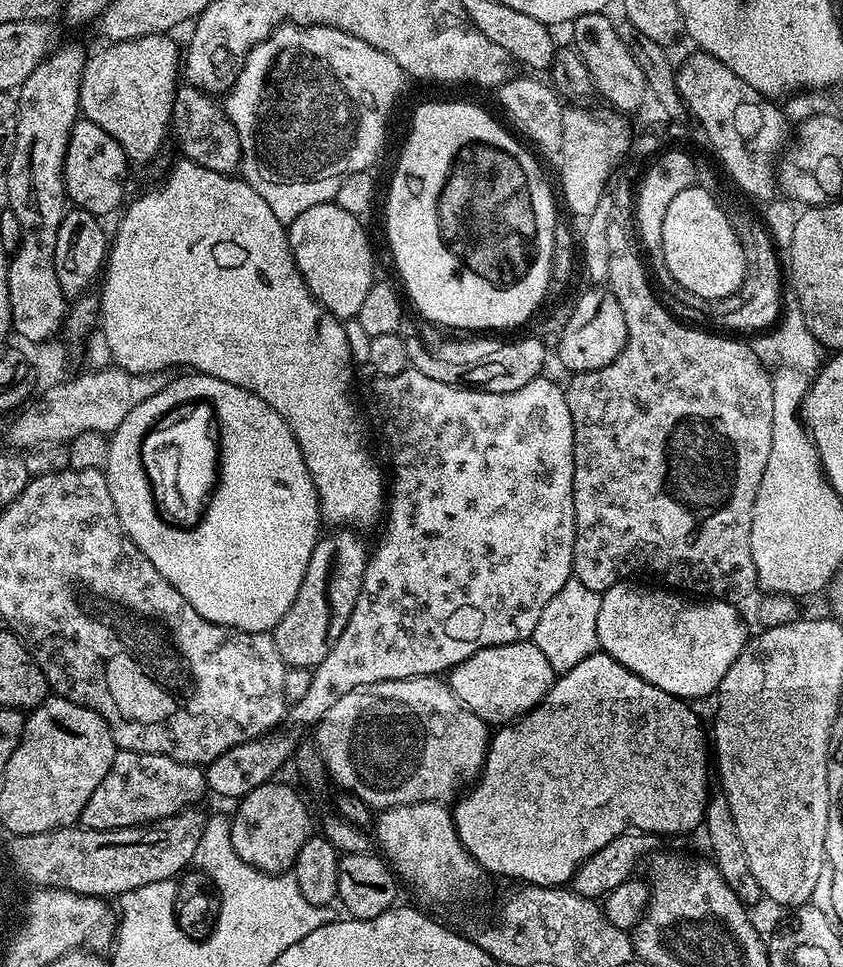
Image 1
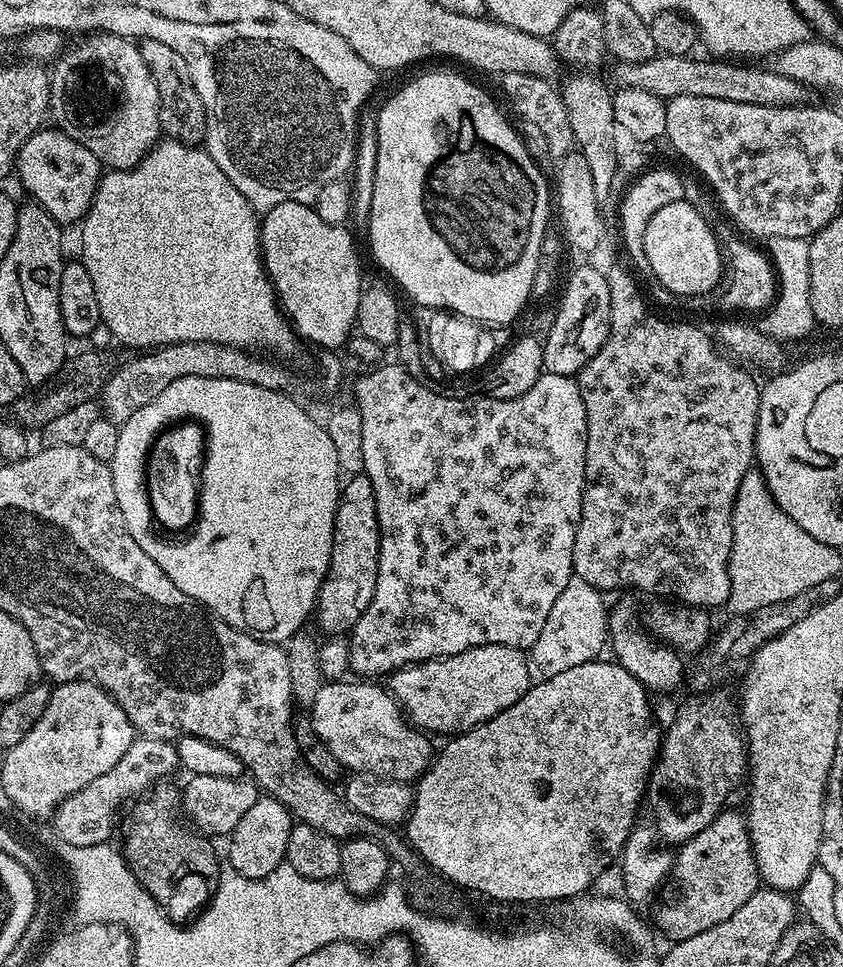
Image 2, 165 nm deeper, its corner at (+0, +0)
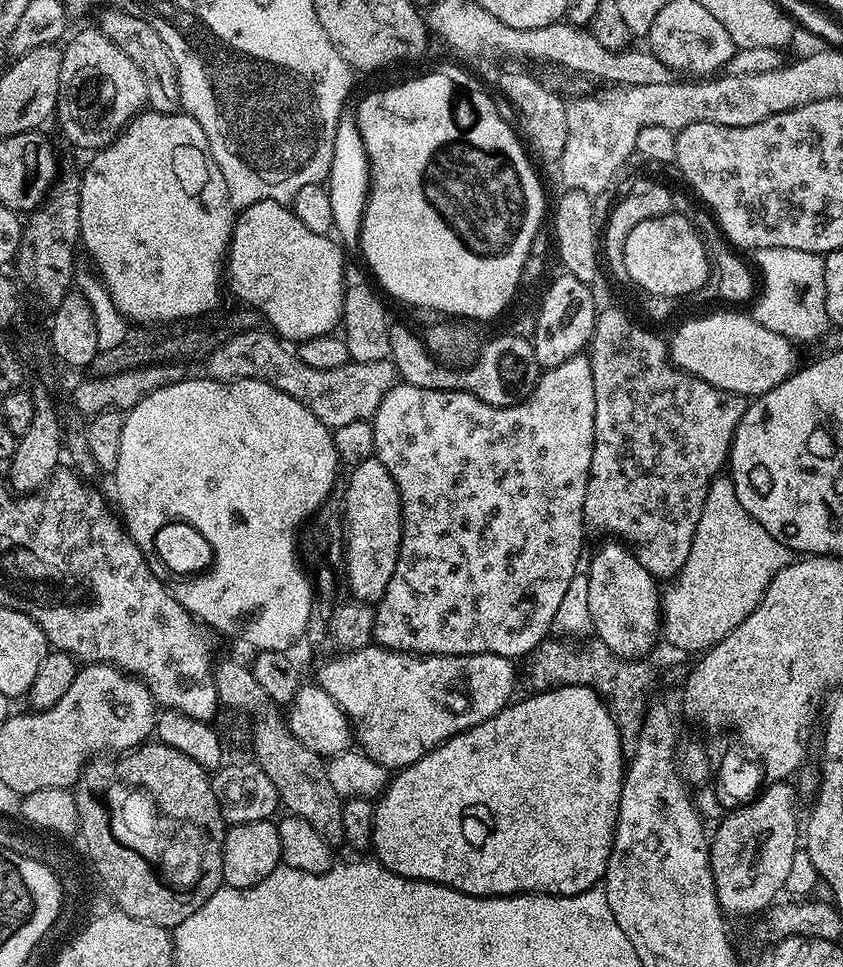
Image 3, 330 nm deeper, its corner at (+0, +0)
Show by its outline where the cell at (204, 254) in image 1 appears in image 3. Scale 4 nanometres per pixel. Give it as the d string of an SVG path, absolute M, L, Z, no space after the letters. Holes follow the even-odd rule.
M145 110L132 119L132 123L116 137L113 144L107 144L93 156L96 157L89 162L88 169L80 176L80 238L83 251L85 248L92 255L97 268L95 271L99 279L104 281L114 306L123 314L124 319L140 326L164 326L174 320L200 318L217 311L221 307L220 284L222 288L228 243L232 241L234 209L226 190L226 178L222 178L218 162L214 162L210 154L210 142L206 134L202 134L202 126L198 126L196 119L180 110L172 113Z

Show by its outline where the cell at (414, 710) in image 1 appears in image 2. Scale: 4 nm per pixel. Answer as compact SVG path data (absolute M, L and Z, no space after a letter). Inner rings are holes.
M325 682L310 709L313 728L345 769L378 780L412 782L423 776L434 756L427 735L408 723L387 687L376 682Z

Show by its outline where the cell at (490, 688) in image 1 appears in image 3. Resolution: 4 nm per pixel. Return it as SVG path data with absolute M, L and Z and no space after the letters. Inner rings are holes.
M369 646L362 650L354 650L347 654L336 654L333 660L328 660L320 668L320 677L318 683L322 690L326 690L326 694L330 694L330 698L334 698L336 705L348 715L348 719L354 729L354 740L358 745L359 751L364 752L374 762L378 762L383 768L389 770L403 770L409 768L414 762L421 760L426 754L430 754L440 744L445 744L450 738L454 738L459 732L470 730L474 726L478 726L482 722L486 722L486 718L494 718L494 714L498 714L504 708L508 707L513 699L512 687L515 686L516 680L518 684L518 668L516 668L511 659L498 654L474 654L473 656L434 656L431 654L413 654L411 652L390 652L386 648L379 646Z

